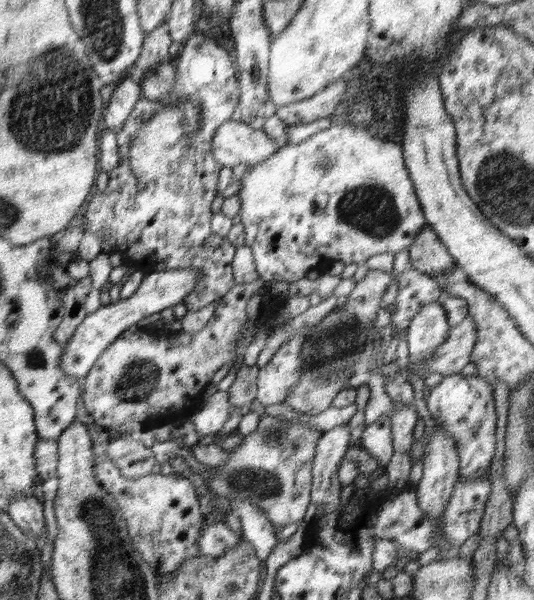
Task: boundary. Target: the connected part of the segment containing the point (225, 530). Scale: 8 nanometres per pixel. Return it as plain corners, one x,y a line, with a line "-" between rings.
224,522
205,524
197,538
197,545
202,556
219,556
237,545
241,537

